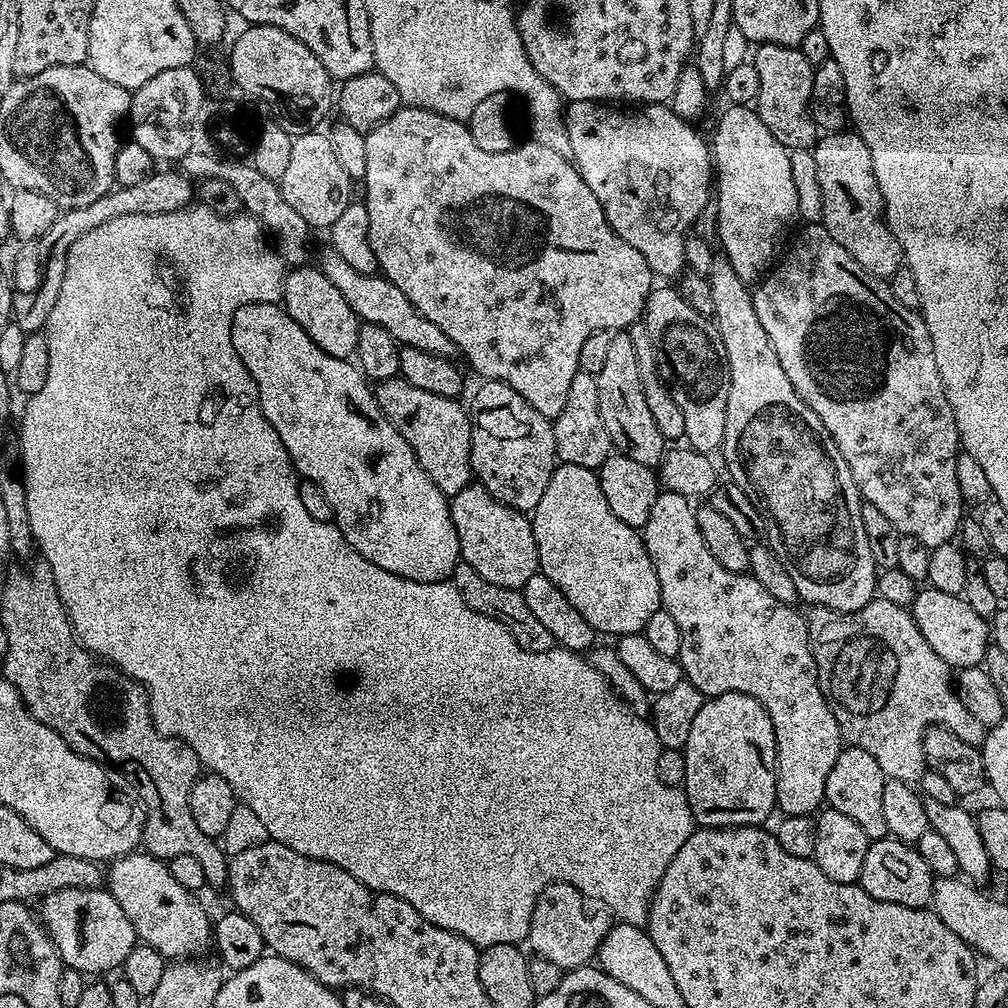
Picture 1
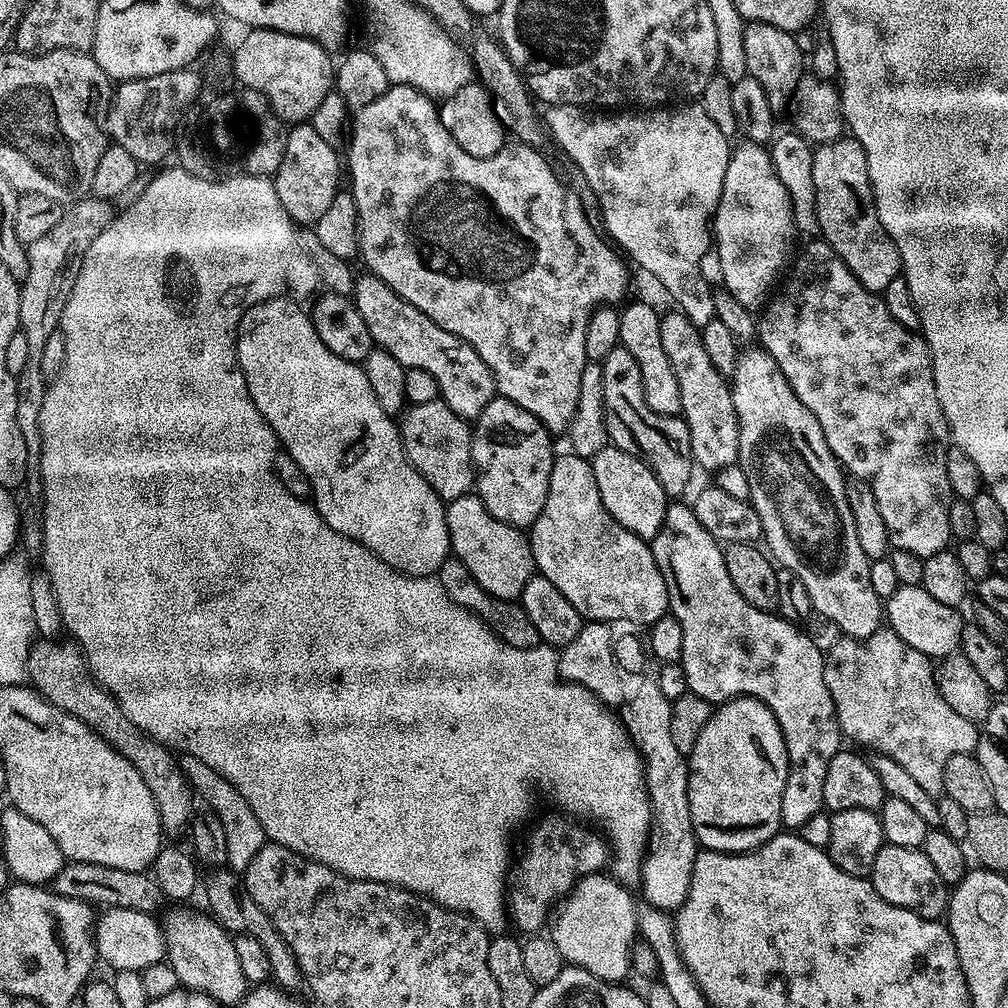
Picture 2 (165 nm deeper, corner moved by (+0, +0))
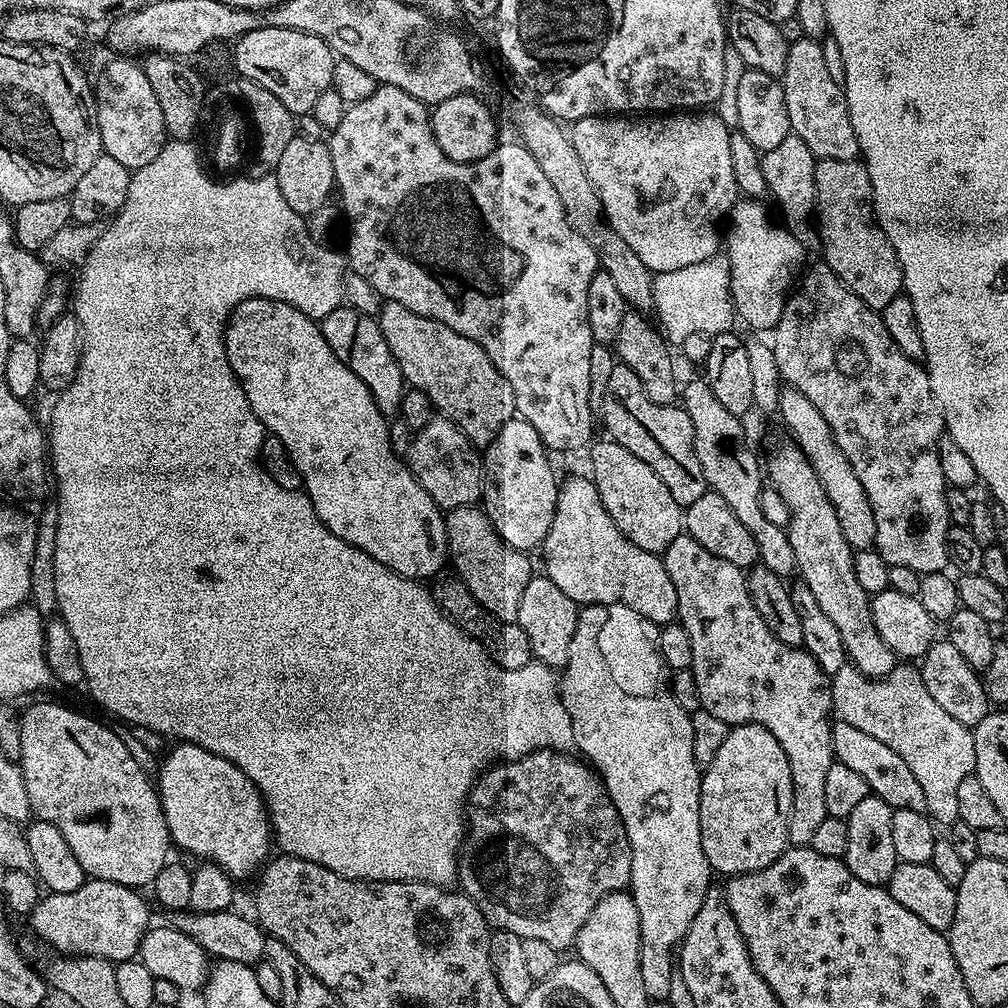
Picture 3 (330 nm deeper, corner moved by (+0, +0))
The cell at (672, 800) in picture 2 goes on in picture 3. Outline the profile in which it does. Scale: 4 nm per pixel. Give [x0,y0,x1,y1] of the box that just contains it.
[562,684,714,1002]

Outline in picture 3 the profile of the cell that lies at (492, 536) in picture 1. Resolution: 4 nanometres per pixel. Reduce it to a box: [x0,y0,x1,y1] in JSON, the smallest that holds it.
[444,504,534,621]

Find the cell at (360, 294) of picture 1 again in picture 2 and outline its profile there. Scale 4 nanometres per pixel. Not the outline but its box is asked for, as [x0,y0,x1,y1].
[350,274,497,421]

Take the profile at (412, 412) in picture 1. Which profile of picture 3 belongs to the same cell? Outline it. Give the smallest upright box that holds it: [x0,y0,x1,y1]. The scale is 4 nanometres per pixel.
[406,414,482,510]

